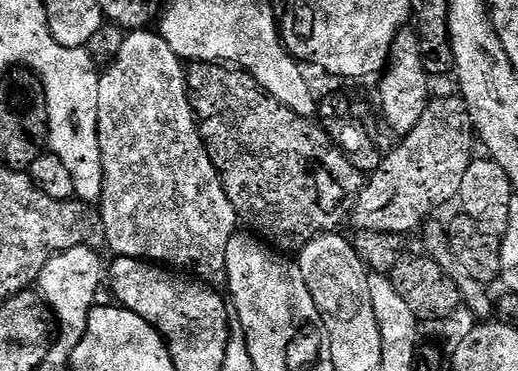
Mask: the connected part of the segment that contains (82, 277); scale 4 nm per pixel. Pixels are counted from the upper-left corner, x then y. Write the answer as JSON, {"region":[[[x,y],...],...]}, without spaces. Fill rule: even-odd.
{"region":[[[90,247],[71,248],[52,256],[39,275],[37,291],[50,314],[59,318],[59,327],[67,339],[74,340],[77,332],[86,324],[87,315],[96,306],[95,294],[99,282],[105,279],[105,263],[99,260],[100,252]]]}

